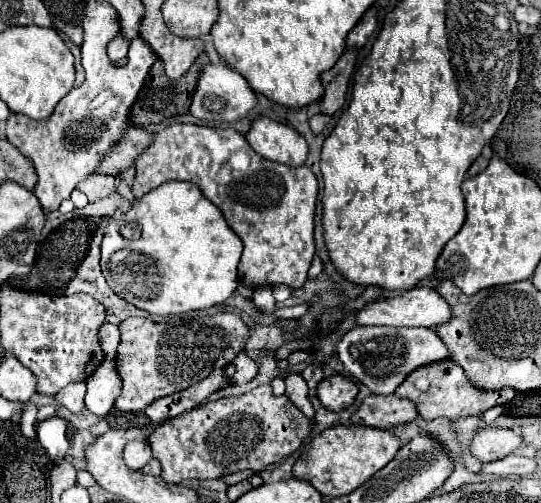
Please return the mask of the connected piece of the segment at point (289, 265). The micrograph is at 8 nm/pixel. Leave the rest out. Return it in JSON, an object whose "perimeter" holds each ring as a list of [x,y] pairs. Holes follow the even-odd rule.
{"perimeter":[[[175,123],[155,135],[153,145],[137,159],[135,171],[135,199],[141,199],[165,181],[179,179],[195,183],[223,211],[227,223],[239,233],[245,245],[239,263],[239,277],[245,285],[259,287],[293,279],[293,287],[297,289],[305,283],[315,253],[313,233],[319,193],[317,179],[305,165],[289,167],[273,163],[271,173],[271,161],[257,155],[239,131],[231,127],[215,129]],[[239,149],[249,157],[249,165],[243,171],[231,165],[231,157]]]}

